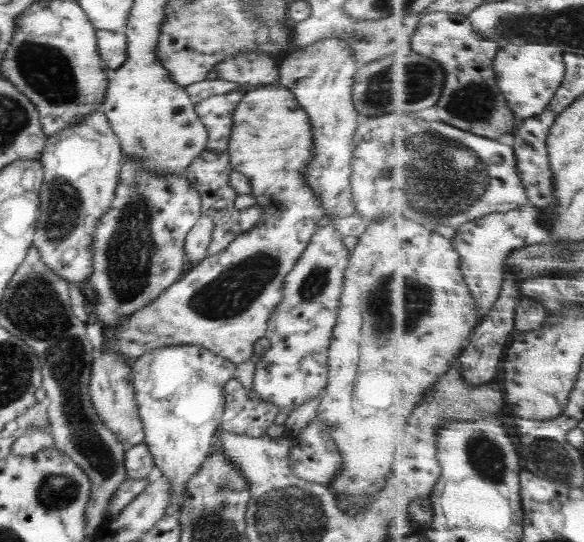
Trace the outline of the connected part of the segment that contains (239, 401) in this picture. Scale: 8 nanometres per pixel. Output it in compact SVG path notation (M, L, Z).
M235 378L227 381L225 401L222 420L217 430L234 433L236 436L261 437L266 433L266 429L274 424L277 413L282 410L278 405L267 401L263 400L260 403L258 400L249 399L249 395L243 388L243 385Z

